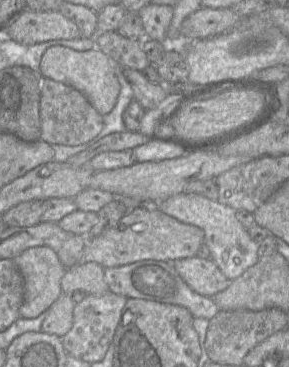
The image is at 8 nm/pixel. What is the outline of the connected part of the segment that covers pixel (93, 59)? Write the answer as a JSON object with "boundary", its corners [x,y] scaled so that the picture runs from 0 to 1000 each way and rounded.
{"boundary":[[[187,123],[152,142],[135,196],[145,210],[249,234],[277,248],[353,316],[374,311],[405,281],[415,229],[398,204],[398,169],[336,128],[301,139],[260,139],[215,123]]]}

